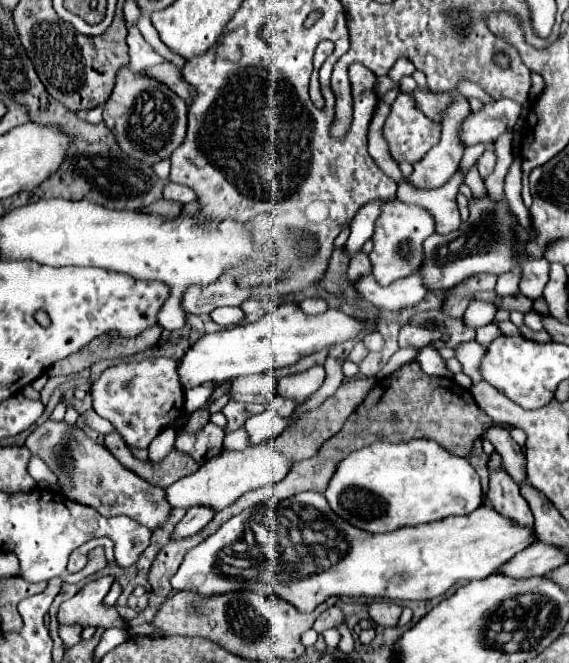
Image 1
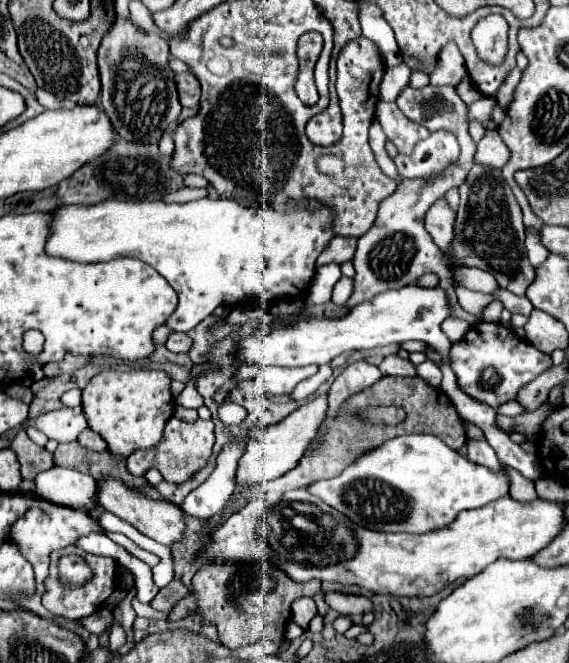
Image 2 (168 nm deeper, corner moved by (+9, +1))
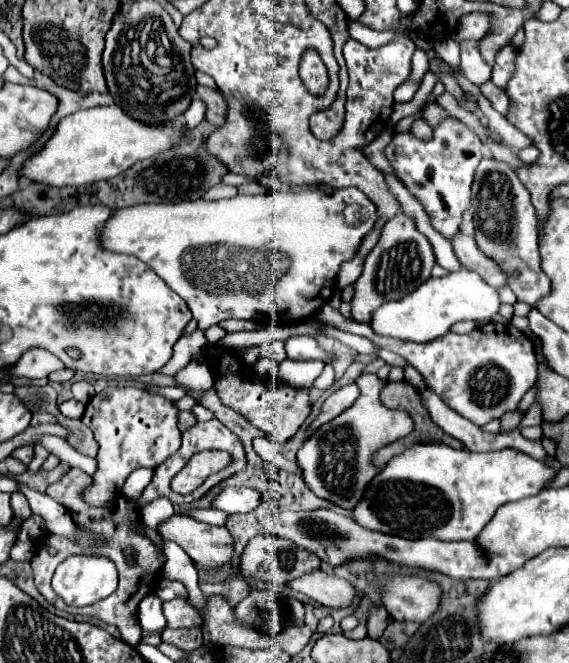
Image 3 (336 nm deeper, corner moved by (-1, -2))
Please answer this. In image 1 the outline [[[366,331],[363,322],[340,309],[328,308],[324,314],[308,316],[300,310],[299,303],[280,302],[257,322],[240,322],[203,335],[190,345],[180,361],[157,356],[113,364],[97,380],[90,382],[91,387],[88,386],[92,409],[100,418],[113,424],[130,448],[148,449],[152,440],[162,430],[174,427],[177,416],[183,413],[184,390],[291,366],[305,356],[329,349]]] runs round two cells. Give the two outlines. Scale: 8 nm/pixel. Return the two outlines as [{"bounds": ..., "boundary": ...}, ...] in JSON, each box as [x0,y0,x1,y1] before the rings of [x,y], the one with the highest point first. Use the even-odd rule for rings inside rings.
[{"bounds":[176,302,366,390],"boundary":[[[280,302],[257,322],[238,323],[218,332],[210,332],[190,345],[182,359],[178,361],[176,374],[184,390],[199,385],[229,380],[247,374],[271,372],[275,368],[291,366],[301,358],[329,349],[336,343],[366,333],[365,324],[348,316],[340,309],[328,308],[324,314],[308,316],[300,310],[299,303]]]},{"bounds":[88,356,184,449],"boundary":[[[166,356],[142,359],[137,358],[130,362],[113,364],[113,366],[103,371],[97,380],[90,382],[91,387],[88,386],[92,396],[93,411],[100,418],[111,422],[116,432],[123,437],[123,441],[132,449],[148,449],[152,440],[162,430],[174,427],[177,416],[184,411],[184,388],[181,387],[176,374],[178,361]]]}]

